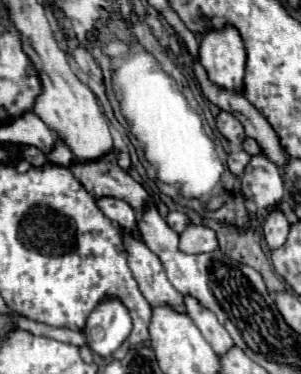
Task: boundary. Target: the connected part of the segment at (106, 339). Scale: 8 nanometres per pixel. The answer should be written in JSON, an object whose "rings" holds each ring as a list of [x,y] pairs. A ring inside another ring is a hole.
{"rings":[[[103,298],[87,316],[83,334],[95,354],[109,358],[129,338],[131,328],[133,322],[125,304],[119,298]]]}

